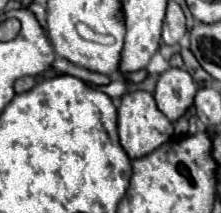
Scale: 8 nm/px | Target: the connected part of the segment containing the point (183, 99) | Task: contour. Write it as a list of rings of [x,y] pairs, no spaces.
[[[168,68],[160,74],[154,98],[162,114],[166,114],[172,122],[186,114],[186,110],[194,104],[196,82],[182,68]]]

